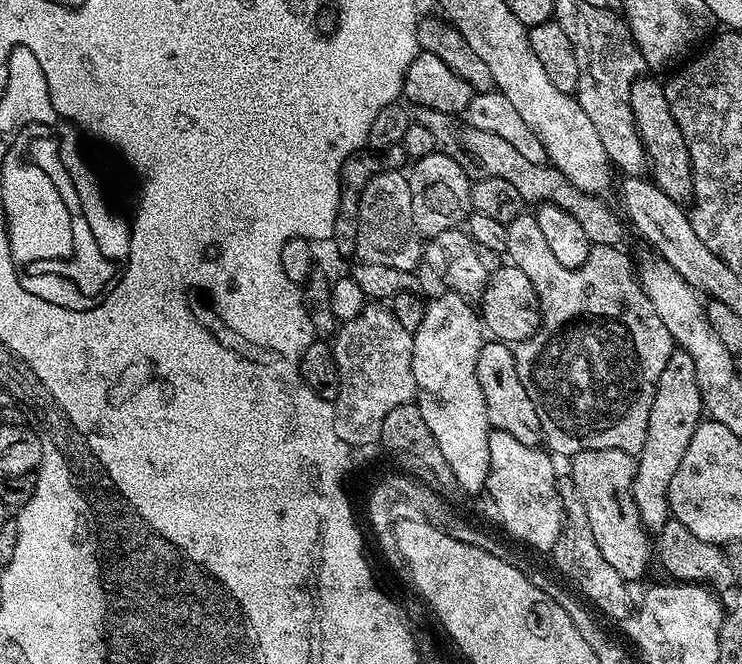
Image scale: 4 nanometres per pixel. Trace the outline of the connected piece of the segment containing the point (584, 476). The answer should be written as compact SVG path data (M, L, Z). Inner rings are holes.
M586 450L570 460L570 475L582 498L582 506L586 506L586 518L590 518L594 542L598 542L598 550L602 550L602 558L606 558L606 562L610 562L610 566L629 582L643 577L648 562L646 550L653 541L632 497L636 461L633 453L622 450Z

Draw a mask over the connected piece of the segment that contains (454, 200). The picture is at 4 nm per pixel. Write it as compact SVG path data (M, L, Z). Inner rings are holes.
M439 150L415 161L411 168L412 172L407 173L410 202L414 210L414 226L421 237L431 238L442 234L442 230L461 227L472 212L472 177L458 166L458 162L454 162L454 158Z

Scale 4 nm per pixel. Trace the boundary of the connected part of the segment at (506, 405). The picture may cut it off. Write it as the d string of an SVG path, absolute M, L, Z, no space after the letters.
M489 339L478 350L478 386L482 386L482 394L486 398L486 414L492 428L514 434L514 438L518 438L518 442L525 446L541 443L538 410L530 394L526 394L522 378L518 378L516 353L503 340Z

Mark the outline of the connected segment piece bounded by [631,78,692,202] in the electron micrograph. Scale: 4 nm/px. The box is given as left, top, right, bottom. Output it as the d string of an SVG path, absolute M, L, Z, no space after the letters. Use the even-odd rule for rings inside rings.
M641 78L632 87L632 113L636 119L636 128L648 152L651 179L666 195L681 202L692 199L692 163L690 150L686 150L686 138L682 138L682 130L678 130L678 122L674 122L674 114L670 114L670 102L666 102L664 84L661 81Z

